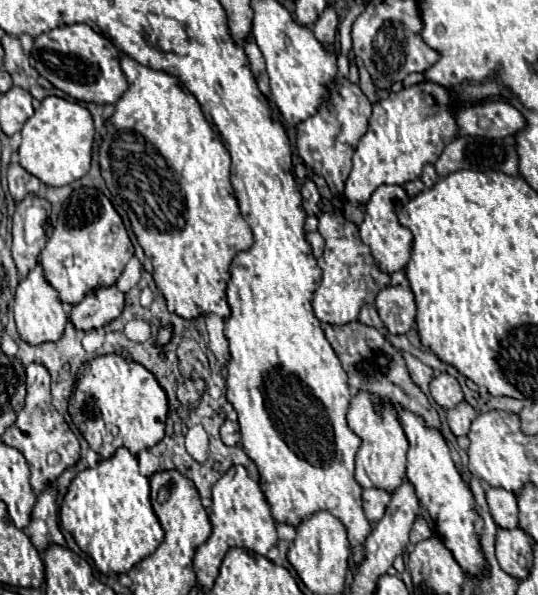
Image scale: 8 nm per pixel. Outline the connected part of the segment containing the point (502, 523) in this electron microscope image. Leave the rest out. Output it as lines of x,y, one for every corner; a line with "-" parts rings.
490,487
486,491
486,501
498,527
504,529
518,527
518,505
516,495
512,491
506,491
502,487

